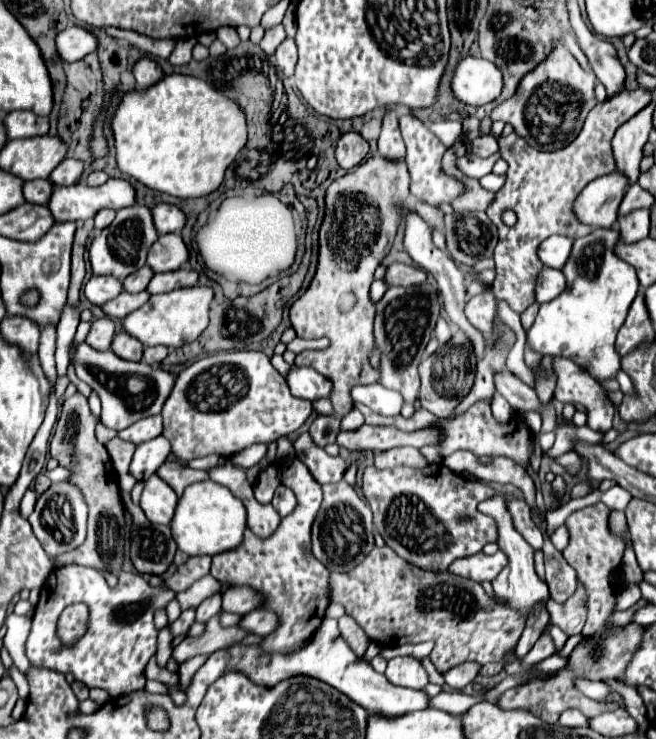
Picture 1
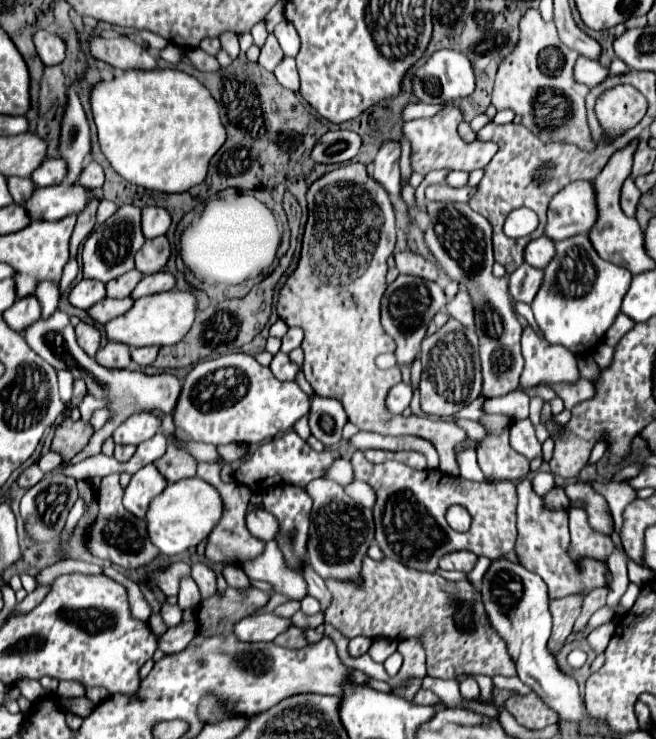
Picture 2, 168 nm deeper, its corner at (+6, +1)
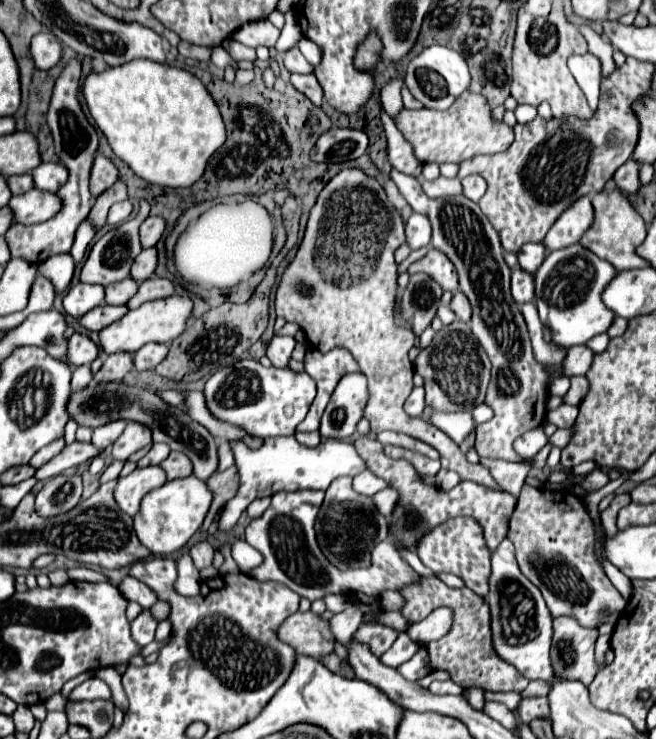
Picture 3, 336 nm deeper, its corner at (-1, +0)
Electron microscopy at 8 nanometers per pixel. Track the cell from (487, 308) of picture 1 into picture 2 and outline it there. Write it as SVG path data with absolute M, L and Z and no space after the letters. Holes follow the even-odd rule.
M460 290L446 306L448 314L462 322L468 328L474 328L474 310L472 310L472 296L466 290Z

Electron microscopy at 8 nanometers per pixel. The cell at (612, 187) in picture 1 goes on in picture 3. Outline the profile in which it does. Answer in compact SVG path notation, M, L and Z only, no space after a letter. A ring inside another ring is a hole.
M587 197L577 199L549 229L549 233L543 239L543 245L547 253L555 249L565 249L567 245L573 245L581 239L581 235L591 227L593 223L593 207Z

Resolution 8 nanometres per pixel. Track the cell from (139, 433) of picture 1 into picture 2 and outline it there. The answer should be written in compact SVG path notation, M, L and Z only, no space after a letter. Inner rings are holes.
M140 412L132 414L124 424L120 424L112 438L116 444L140 444L144 440L150 440L158 430L160 430L160 416L150 414L150 412Z

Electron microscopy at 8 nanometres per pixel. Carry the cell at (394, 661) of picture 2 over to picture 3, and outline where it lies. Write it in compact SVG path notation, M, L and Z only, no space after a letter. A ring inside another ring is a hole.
M421 649L419 655L413 655L407 663L399 665L397 669L405 679L409 681L419 681L423 677L427 677L431 673L431 667L429 667L429 659L427 659L427 651Z

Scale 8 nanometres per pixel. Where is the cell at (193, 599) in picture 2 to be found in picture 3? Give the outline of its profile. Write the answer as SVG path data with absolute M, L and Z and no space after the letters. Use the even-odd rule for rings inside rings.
M183 553L175 563L177 563L177 573L179 573L175 581L175 591L183 597L195 597L199 591L201 577L199 577L197 567L191 563L189 553Z

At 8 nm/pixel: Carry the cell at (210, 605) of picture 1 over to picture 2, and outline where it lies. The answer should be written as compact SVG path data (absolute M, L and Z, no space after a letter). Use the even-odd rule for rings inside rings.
M194 564L192 578L200 588L200 600L208 600L216 594L216 574L208 564Z

